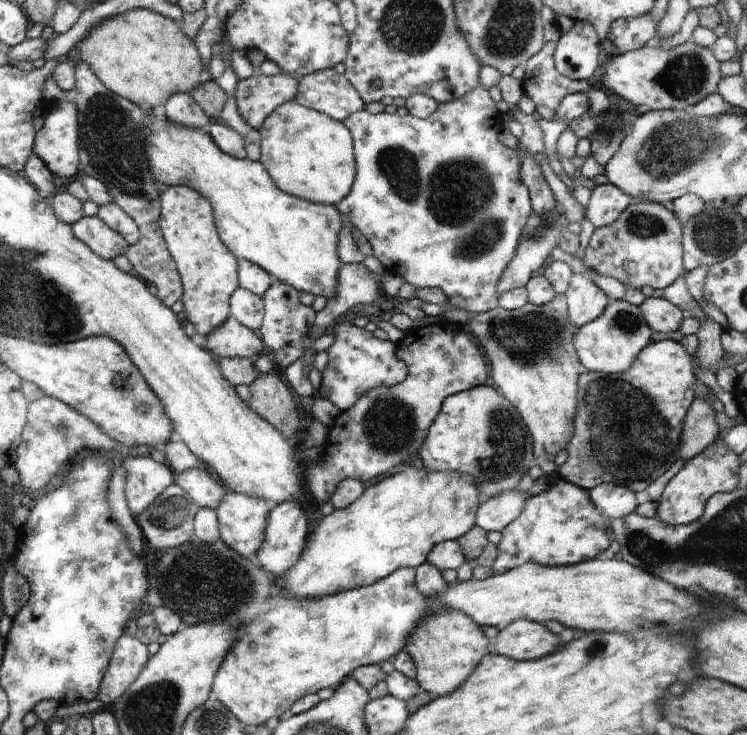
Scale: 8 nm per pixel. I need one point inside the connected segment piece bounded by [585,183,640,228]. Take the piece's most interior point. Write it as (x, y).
(607, 201)

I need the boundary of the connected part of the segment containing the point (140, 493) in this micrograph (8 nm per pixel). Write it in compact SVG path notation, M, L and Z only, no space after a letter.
M128 455L122 466L126 473L125 497L135 518L174 482L168 465L158 464L150 455Z

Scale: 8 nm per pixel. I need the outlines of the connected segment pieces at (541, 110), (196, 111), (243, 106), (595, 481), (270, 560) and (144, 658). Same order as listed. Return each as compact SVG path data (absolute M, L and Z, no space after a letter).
M556 19L544 26L544 40L546 42L544 42L544 46L540 49L540 52L537 52L526 61L527 67L522 79L525 94L535 102L535 111L544 120L553 120L557 106L566 95L582 93L588 89L588 85L591 83L584 79L581 81L570 80L557 71L553 54L560 37L560 26L556 22Z
M174 93L163 105L166 118L175 123L199 129L210 124L210 117L199 107L190 93Z
M258 72L247 79L238 79L234 90L234 98L238 114L256 130L261 130L265 121L285 102L292 101L297 96L298 81L290 74L263 75Z
M650 341L627 371L604 373L586 371L579 376L573 435L567 444L568 458L557 475L584 490L604 482L626 485L642 491L660 478L676 460L685 417L695 398L696 364L686 349L676 341Z
M286 501L274 505L270 511L264 530L264 540L261 548L257 550L255 560L274 579L292 569L301 560L307 548L311 526L308 519L302 515L301 509L299 503Z
M123 634L114 645L105 676L101 680L100 692L94 699L102 704L115 704L117 698L138 678L150 657L145 644L136 637Z

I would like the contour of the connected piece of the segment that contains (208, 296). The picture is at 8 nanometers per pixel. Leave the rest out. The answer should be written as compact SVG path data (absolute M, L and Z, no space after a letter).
M170 185L162 195L161 225L165 241L177 263L183 284L183 308L203 339L224 325L232 313L232 294L238 289L236 255L221 240L209 199L192 187Z

